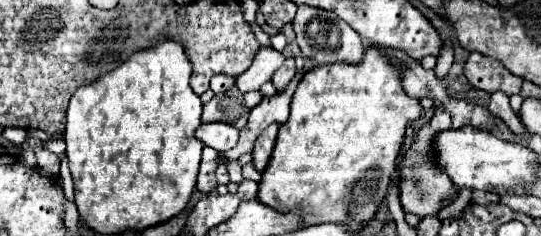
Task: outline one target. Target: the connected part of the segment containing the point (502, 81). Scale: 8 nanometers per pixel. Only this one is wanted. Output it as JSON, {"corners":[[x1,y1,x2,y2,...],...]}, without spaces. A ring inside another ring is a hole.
{"corners":[[471,53,465,63,465,77,467,81,481,91,497,93,503,91,509,97,519,93,523,79,511,75,497,59,485,57,481,53]]}

